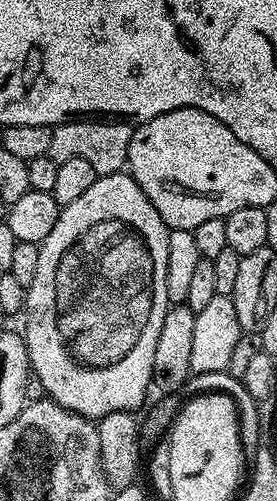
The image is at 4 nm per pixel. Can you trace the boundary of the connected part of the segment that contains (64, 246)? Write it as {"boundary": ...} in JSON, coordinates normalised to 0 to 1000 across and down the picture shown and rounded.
{"boundary":[[[462,345],[433,349],[368,349],[271,401],[231,407],[199,441],[199,457],[170,465],[170,473],[141,487],[141,531],[126,543],[126,561],[90,583],[90,655],[83,667],[97,705],[105,707],[105,731],[116,747],[134,749],[152,762],[166,790],[209,804],[227,816],[267,820],[303,836],[368,836],[386,824],[419,820],[498,818],[495,810],[523,796],[523,786],[545,780],[552,760],[552,731],[560,729],[560,687],[574,681],[574,657],[588,657],[588,633],[610,623],[614,603],[603,593],[603,481],[614,455],[599,453],[588,433],[531,401],[531,385],[502,377],[502,369]]]}

